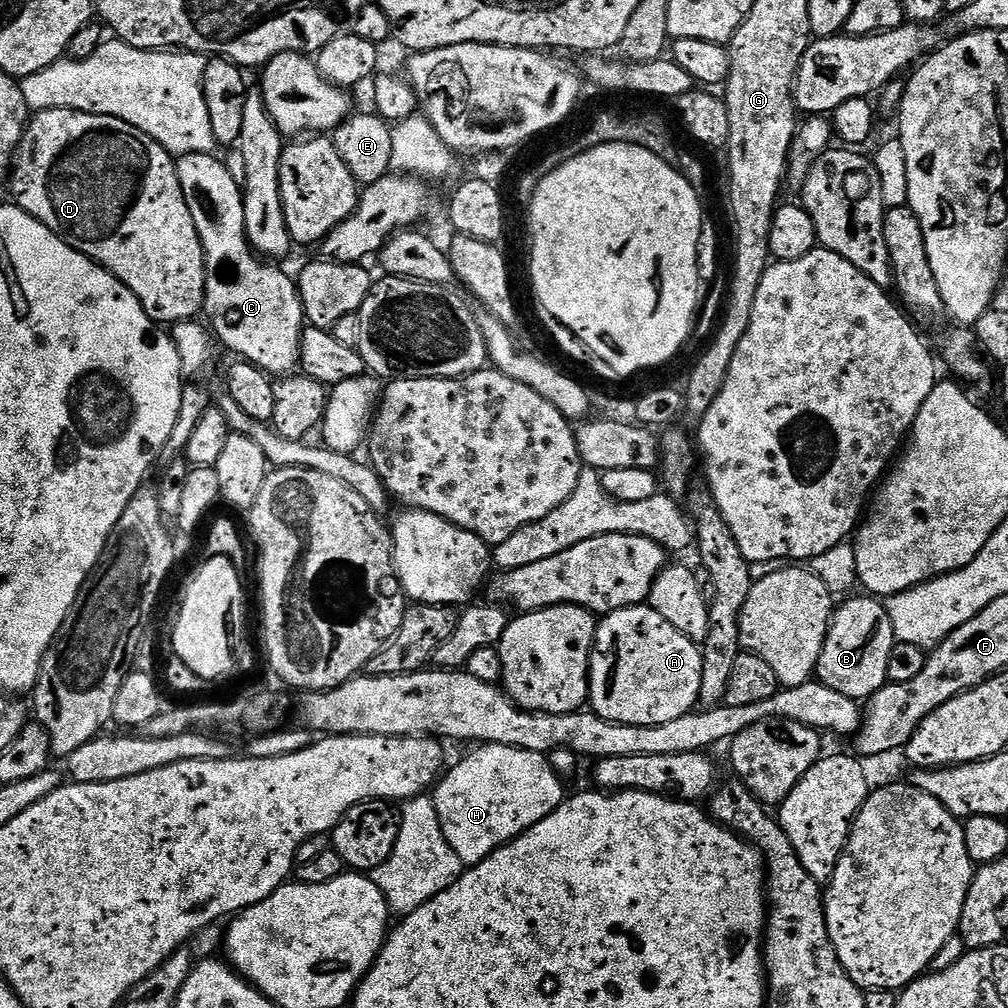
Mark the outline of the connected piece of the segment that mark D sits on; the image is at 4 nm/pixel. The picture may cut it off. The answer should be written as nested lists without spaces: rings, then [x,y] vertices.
[[[65,108],[38,112],[29,119],[25,127],[24,137],[14,157],[14,167],[10,173],[11,184],[12,196],[16,199],[13,200],[15,207],[45,224],[51,232],[61,236],[71,248],[78,250],[83,256],[89,256],[94,263],[101,264],[110,275],[118,277],[136,295],[142,310],[146,310],[148,317],[157,326],[175,326],[183,324],[185,320],[196,320],[201,315],[206,290],[206,258],[202,242],[198,238],[194,218],[190,218],[190,206],[186,206],[182,186],[178,182],[176,160],[157,140],[130,126],[130,122],[122,122],[118,118],[75,112]]]

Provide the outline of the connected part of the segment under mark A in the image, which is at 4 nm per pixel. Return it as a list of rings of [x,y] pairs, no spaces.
[[[651,606],[607,613],[597,623],[596,641],[588,663],[588,704],[591,711],[610,722],[626,726],[658,726],[662,722],[674,722],[674,718],[682,718],[697,707],[702,686],[703,657],[697,641],[674,630],[674,626],[670,626],[670,622],[666,622],[666,618],[662,618],[662,614]]]

